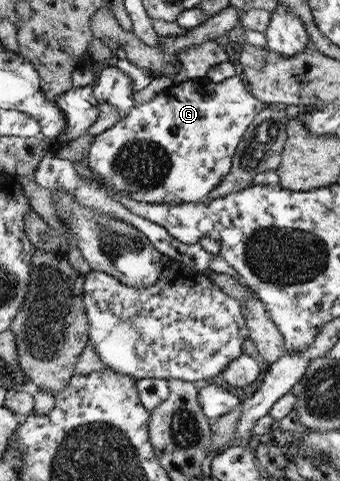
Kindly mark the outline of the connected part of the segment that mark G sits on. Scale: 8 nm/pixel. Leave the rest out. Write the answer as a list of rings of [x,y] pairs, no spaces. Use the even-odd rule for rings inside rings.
[[[242,76],[220,83],[212,83],[206,77],[188,80],[186,85],[170,86],[148,103],[135,106],[110,129],[95,136],[86,164],[94,177],[101,179],[112,191],[136,201],[174,205],[206,202],[207,195],[230,173],[243,135],[265,107],[266,103],[248,91]]]

